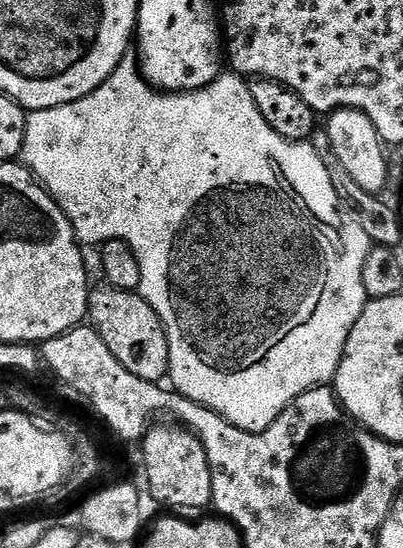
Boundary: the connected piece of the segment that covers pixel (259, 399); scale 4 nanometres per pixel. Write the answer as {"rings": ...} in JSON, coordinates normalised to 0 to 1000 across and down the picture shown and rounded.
{"rings":[[[320,99],[293,113],[283,135],[273,135],[273,142],[263,142],[243,164],[213,172],[213,179],[194,179],[194,186],[174,186],[164,193],[69,204],[67,214],[55,297],[119,345],[134,369],[159,385],[189,423],[189,436],[208,449],[246,449],[268,438],[300,438],[323,449],[333,471],[342,471],[342,531],[407,591],[422,639],[417,675],[424,706],[434,714],[486,737],[531,748],[561,770],[605,788],[648,788],[695,761],[710,741],[759,719],[759,712],[831,695],[868,602],[878,588],[888,588],[918,546],[908,522],[898,518],[898,485],[908,485],[913,460],[928,447],[908,420],[898,420],[886,405],[883,392],[864,385],[839,347],[829,347],[809,296],[799,296],[772,259],[720,259],[700,252],[700,245],[680,245],[660,215],[640,208],[640,193],[630,193],[625,162],[608,141],[548,135],[529,153],[479,168],[409,172],[395,161],[380,161],[350,139],[340,104]]]}

